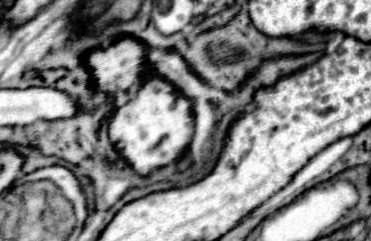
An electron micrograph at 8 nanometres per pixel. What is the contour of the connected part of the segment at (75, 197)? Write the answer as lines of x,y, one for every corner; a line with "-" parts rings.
54,164
54,166
38,168
20,178
20,182
30,182
30,180
54,180
54,184
58,184
58,188
62,188
62,192
66,192
66,198
72,204
78,204
78,220
84,222
88,218
88,206
86,206
86,196
84,196
82,184
74,176
74,172
70,172
66,166

